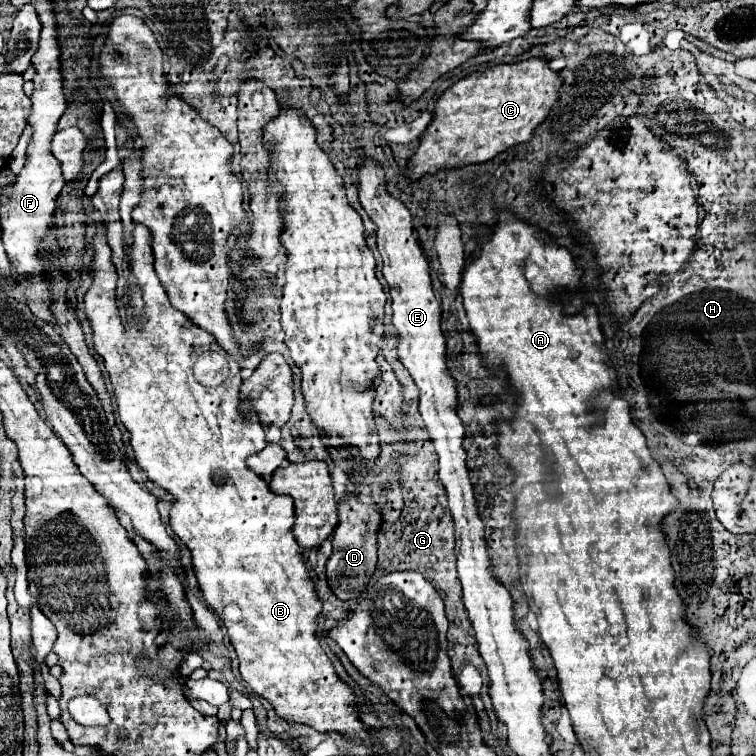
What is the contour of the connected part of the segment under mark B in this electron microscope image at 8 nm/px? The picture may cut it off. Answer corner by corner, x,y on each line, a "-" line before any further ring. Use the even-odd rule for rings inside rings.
134,222
132,244
126,246
128,264
124,266
124,274
130,274
136,284
124,288
122,308
126,310
126,320
122,320
116,296
118,268
112,262
106,228
96,224
96,234
92,238
94,262
88,270
90,288
84,294
84,312
92,326
94,350
102,356
104,368
110,376
118,404
118,416
130,434
134,458
156,486
174,496
170,506
170,528
190,548
202,596
212,612
228,628
230,642
240,660
242,680
258,696
266,698
276,714
288,722
310,724
318,732
340,732
350,738
370,740
366,726
354,712
356,698
352,696
352,690
338,678
332,662
316,640
316,616
322,610
322,602
314,592
310,574
292,536
292,498
276,496
268,482
246,466
246,458
260,452
266,446
266,438
260,420
252,412
242,414
240,410
244,400
240,398
242,378
238,376
238,368
234,368
232,376
216,388
206,388
194,378
192,366
196,358
204,350
220,352
222,348
208,332
194,326
186,314
170,304
154,272
154,254
150,242
150,230
-
132,290
142,292
144,312
140,322
136,316
132,316

